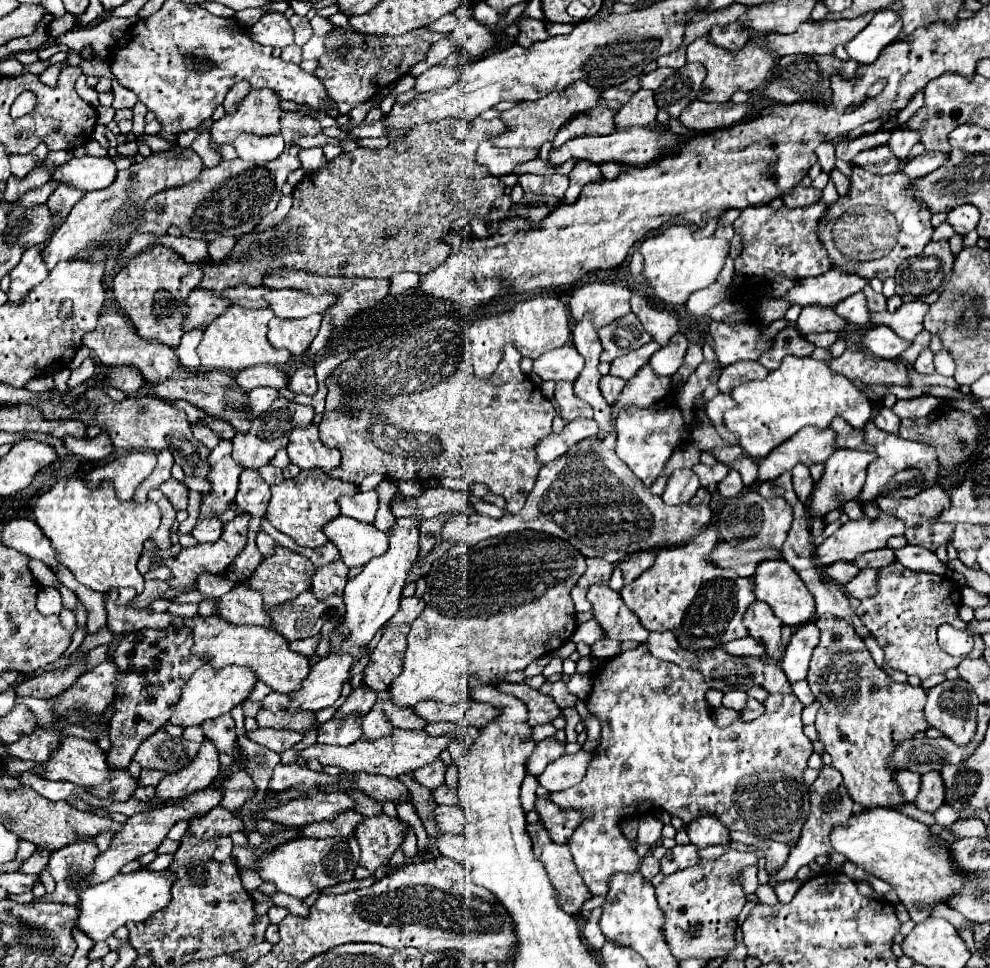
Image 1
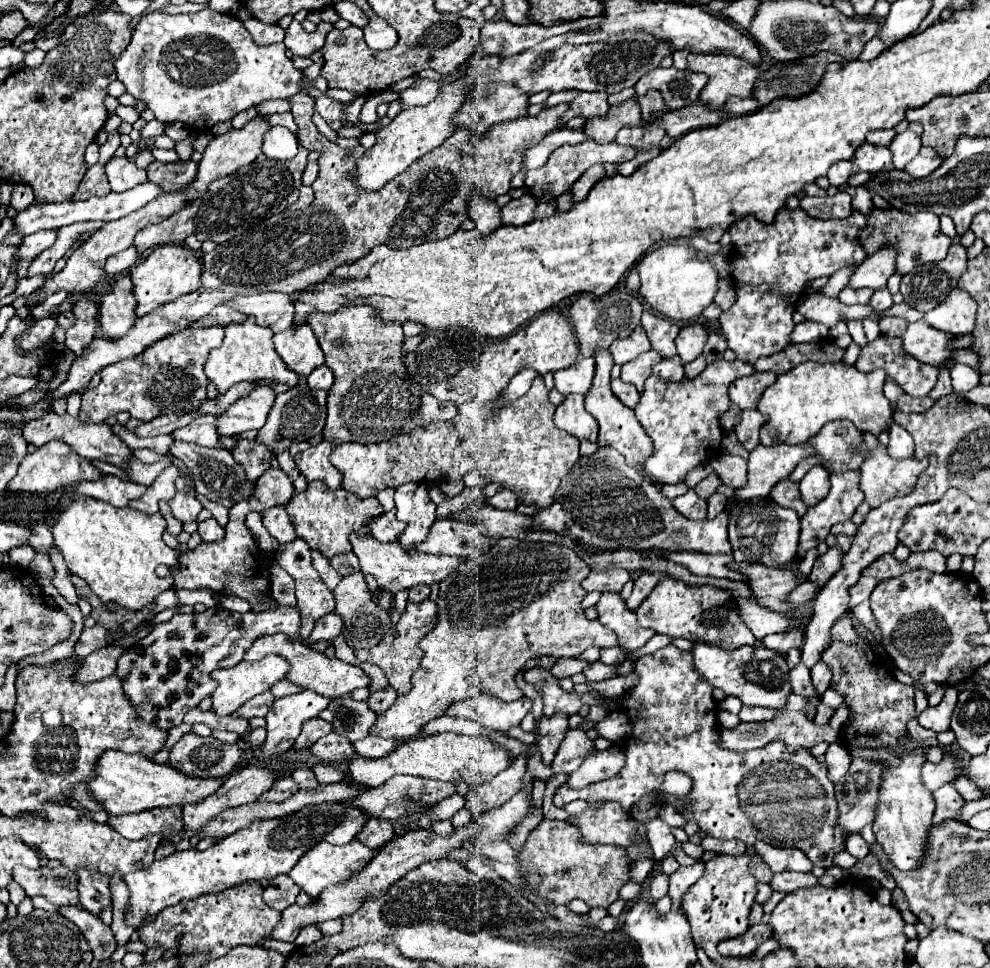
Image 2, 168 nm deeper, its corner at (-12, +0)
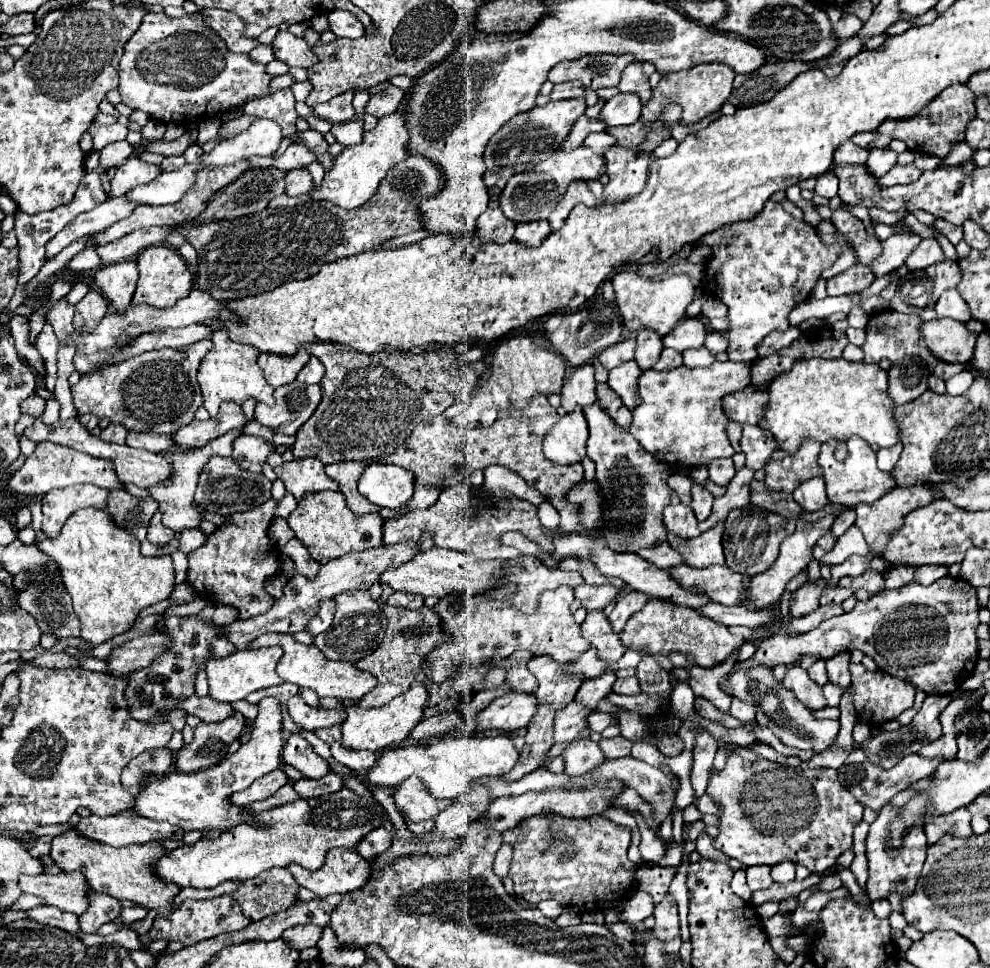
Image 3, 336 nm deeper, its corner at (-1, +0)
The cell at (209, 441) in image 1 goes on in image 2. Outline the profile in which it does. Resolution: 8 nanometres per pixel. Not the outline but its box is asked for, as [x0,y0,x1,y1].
[170,414,220,446]

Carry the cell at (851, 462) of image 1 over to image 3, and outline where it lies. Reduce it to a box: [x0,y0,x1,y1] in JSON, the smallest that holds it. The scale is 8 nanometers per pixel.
[747,516,835,608]

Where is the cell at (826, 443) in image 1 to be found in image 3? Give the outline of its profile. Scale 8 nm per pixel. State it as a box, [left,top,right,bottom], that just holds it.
[699,466,755,532]

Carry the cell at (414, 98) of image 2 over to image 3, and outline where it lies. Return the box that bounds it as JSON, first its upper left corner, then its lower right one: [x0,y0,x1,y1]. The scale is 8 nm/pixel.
[365,86,405,118]

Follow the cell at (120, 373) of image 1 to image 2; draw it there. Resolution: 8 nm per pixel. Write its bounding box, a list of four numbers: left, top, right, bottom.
[78,326,224,424]

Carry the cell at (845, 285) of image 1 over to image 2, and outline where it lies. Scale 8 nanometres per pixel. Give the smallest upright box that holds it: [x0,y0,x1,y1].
[850,246,896,288]

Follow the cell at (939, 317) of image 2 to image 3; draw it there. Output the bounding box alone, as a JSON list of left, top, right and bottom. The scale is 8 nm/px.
[935,288,971,322]

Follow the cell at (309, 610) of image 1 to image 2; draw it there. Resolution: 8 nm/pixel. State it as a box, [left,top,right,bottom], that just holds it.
[116,606,300,728]

